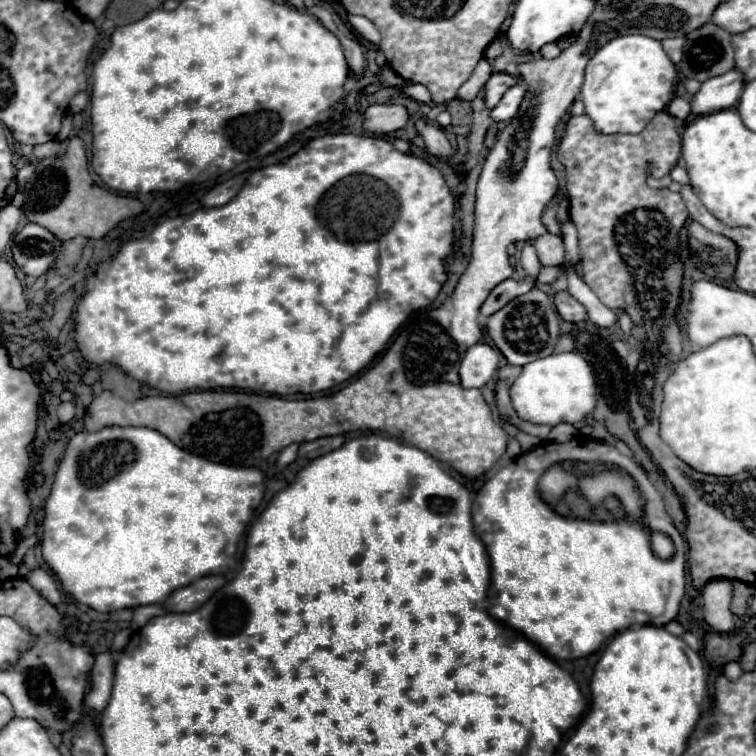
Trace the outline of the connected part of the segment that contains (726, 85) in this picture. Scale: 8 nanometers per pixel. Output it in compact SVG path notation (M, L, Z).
M729 70L717 78L709 78L701 84L701 88L691 96L691 114L711 114L717 110L733 108L743 90L743 76L739 70Z

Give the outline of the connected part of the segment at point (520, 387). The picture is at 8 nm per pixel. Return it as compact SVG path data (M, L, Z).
M577 352L551 354L537 362L529 362L529 366L523 366L521 376L509 388L517 416L521 420L547 426L557 426L561 422L581 422L595 408L595 392L593 370Z

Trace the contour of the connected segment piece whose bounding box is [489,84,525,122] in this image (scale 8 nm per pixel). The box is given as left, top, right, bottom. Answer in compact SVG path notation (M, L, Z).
M521 84L511 86L511 88L503 94L501 102L499 102L495 108L491 108L489 118L491 118L493 122L507 122L507 120L511 120L511 118L517 114L517 110L519 110L519 104L521 104L521 100L523 100L523 94L525 94L525 88L523 88Z

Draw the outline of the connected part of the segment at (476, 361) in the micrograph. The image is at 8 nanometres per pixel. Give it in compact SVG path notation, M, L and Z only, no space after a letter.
M475 344L461 360L459 376L463 388L481 388L495 380L499 368L499 350L489 344Z

